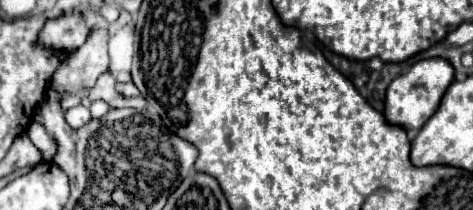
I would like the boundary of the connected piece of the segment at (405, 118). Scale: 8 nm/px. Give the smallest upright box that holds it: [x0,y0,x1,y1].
[384,58,454,130]

